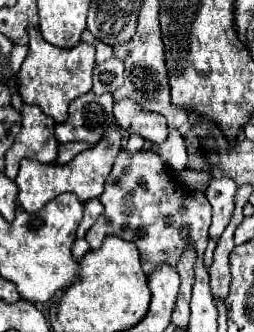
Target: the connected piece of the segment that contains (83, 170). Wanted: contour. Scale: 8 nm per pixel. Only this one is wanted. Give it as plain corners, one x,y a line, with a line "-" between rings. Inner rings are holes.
110,131
108,137
100,139
94,147
82,151
80,155
76,155
70,163
66,165
58,165
58,163
50,163
50,165
40,165
38,161
26,159
20,163
20,173
16,177
16,185
18,185
18,203
26,213
36,213
40,211
48,201
52,201
56,195
60,193
76,193
78,199
84,203
88,199
96,199
102,195
104,191
104,181
106,175
110,173
110,167
114,165
114,159
120,151
120,135

